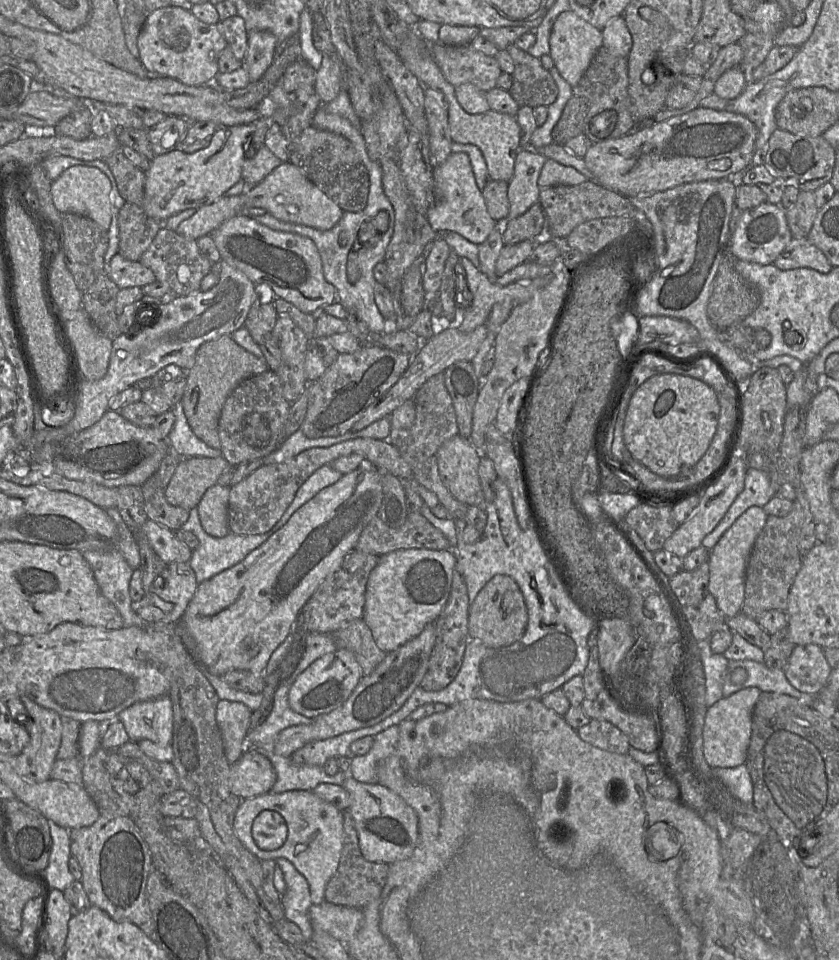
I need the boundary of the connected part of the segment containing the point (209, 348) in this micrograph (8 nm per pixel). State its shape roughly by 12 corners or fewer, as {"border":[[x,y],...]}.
{"border":[[231,335],[201,344],[182,397],[194,434],[220,450],[226,399],[268,370]]}

